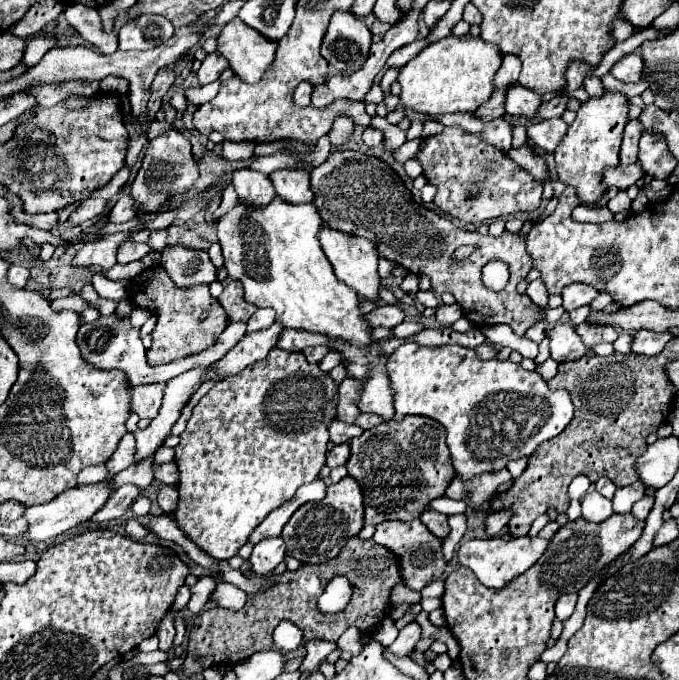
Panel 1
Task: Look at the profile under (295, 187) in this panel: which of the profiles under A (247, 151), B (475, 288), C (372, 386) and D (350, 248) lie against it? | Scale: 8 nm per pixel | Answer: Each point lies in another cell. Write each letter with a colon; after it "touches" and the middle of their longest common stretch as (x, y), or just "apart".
A: apart
B: touches (310, 186)
C: touches (292, 203)
D: apart

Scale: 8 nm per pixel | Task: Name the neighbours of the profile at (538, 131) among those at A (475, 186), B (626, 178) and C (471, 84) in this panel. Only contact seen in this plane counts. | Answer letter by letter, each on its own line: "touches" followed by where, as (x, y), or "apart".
A: apart
B: apart
C: apart

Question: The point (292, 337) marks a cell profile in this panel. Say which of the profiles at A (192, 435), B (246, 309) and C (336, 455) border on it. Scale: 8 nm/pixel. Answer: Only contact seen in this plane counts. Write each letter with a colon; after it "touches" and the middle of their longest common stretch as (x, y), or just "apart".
A: touches (287, 350)
B: apart
C: apart

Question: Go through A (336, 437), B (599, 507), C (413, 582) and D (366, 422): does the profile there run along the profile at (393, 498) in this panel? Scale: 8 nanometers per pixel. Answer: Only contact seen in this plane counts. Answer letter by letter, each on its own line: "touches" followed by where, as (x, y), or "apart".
A: touches (356, 436)
B: apart
C: touches (397, 520)
D: touches (373, 426)

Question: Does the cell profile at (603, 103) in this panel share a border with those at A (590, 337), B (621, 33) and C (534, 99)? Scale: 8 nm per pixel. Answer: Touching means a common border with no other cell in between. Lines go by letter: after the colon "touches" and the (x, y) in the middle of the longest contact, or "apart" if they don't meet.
A: apart
B: apart
C: apart

